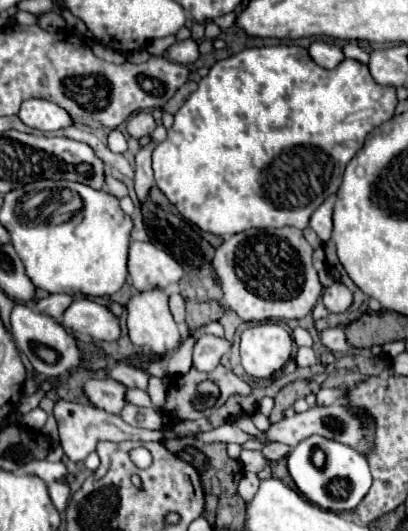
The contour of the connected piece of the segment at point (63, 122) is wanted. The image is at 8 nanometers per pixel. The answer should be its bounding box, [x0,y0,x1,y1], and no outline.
[18,99,72,131]

